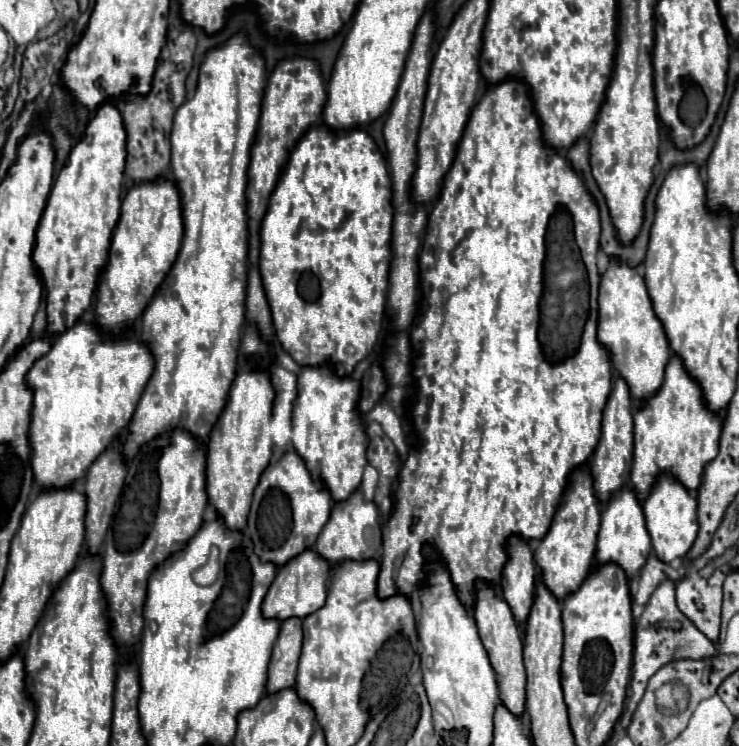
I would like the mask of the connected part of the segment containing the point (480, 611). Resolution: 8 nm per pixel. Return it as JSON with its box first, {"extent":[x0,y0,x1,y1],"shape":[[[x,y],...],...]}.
{"extent":[474,583,526,717],"shape":[[[476,583],[476,605],[474,605],[474,619],[478,625],[478,633],[482,639],[482,645],[488,653],[490,665],[496,673],[498,681],[498,691],[500,691],[500,703],[516,717],[522,717],[526,711],[526,673],[524,673],[524,663],[522,663],[522,635],[520,629],[516,627],[516,621],[512,617],[512,611],[508,603],[498,599],[496,589],[488,583]]]}

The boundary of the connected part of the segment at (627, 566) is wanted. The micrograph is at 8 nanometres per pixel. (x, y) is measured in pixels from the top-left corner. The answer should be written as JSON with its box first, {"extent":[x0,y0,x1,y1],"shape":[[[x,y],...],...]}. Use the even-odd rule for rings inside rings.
{"extent":[594,489,652,581],"shape":[[[622,489],[608,501],[608,507],[604,507],[602,511],[594,563],[618,563],[626,571],[628,581],[632,581],[638,575],[638,571],[646,565],[646,555],[650,555],[650,551],[652,551],[652,545],[644,525],[642,505],[636,499],[632,489]]]}

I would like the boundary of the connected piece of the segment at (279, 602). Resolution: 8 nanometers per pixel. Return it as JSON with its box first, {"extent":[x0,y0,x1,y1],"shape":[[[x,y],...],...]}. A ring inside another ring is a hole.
{"extent":[262,551,330,621],"shape":[[[304,551],[298,557],[294,557],[290,563],[278,569],[274,583],[270,585],[264,603],[262,603],[262,615],[266,619],[278,619],[286,621],[290,617],[304,619],[310,615],[310,611],[318,611],[322,603],[326,603],[326,593],[328,593],[328,575],[330,575],[330,565],[318,557],[314,551]]]}

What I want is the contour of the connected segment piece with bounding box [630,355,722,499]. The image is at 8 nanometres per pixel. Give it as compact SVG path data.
M672 355L660 391L648 399L644 409L634 411L634 465L630 483L634 483L638 499L646 495L646 487L654 483L658 471L674 471L678 483L688 491L696 491L702 483L704 467L718 455L720 431L720 417L704 407L698 383L686 373L680 357Z

